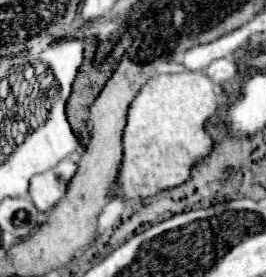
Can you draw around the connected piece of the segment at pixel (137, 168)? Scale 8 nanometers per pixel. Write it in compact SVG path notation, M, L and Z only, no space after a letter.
M205 72L161 74L147 80L129 106L119 194L123 198L147 198L187 182L191 170L213 150L213 138L205 124L217 114L221 102L221 88Z

